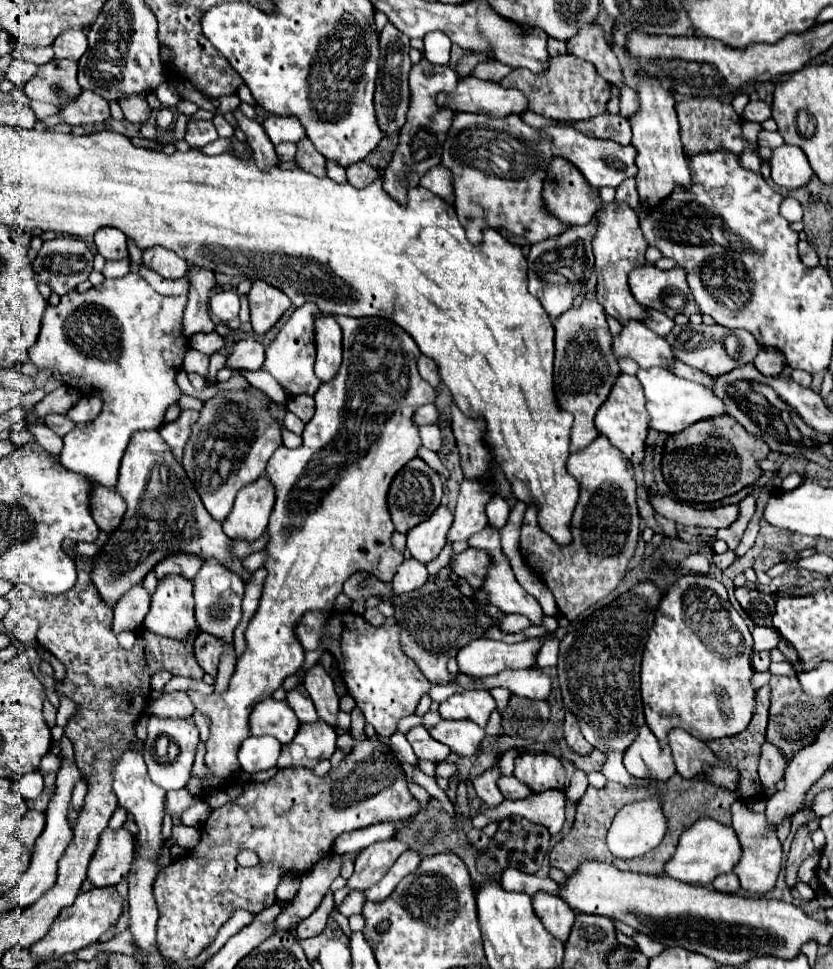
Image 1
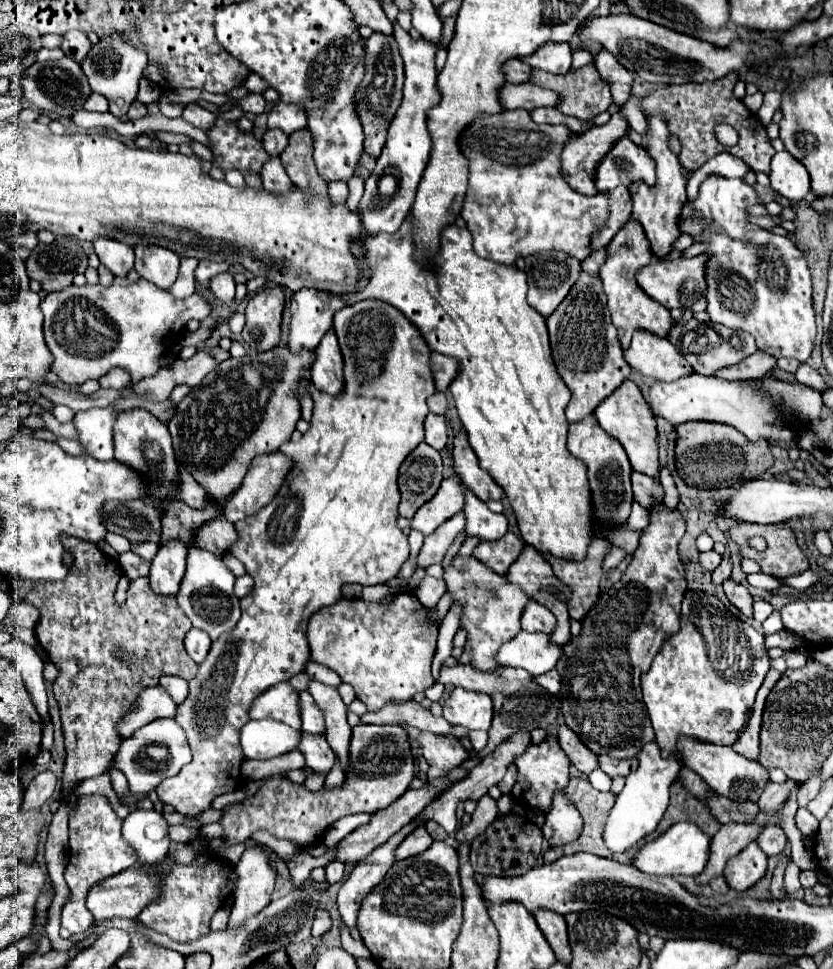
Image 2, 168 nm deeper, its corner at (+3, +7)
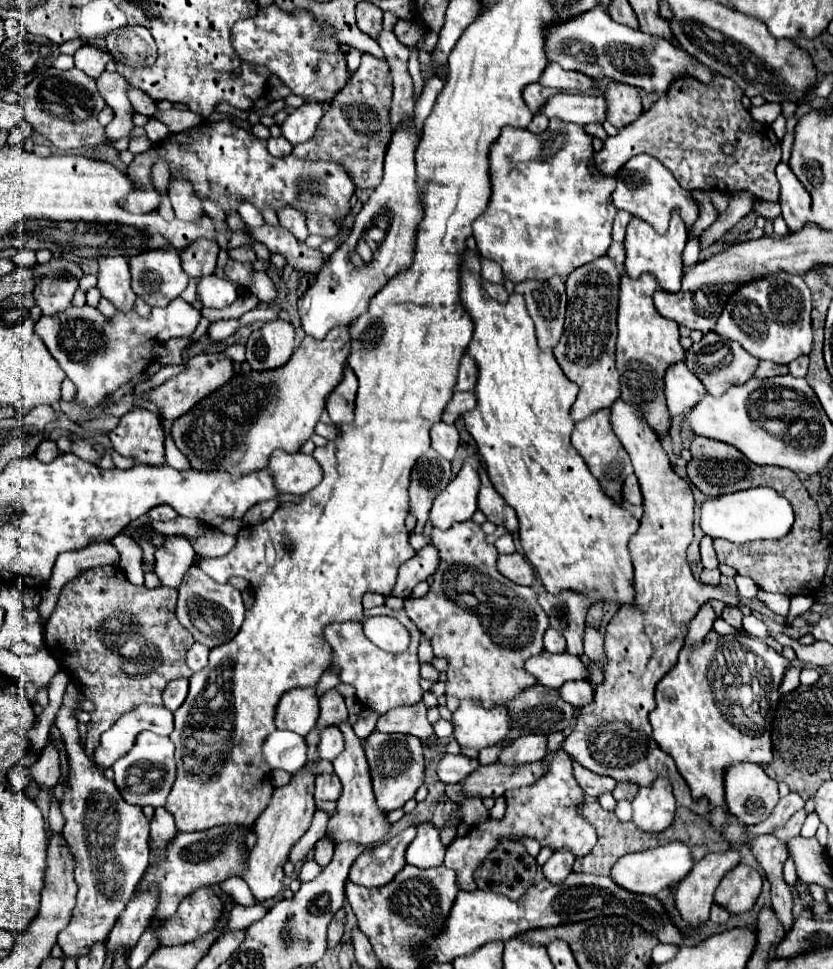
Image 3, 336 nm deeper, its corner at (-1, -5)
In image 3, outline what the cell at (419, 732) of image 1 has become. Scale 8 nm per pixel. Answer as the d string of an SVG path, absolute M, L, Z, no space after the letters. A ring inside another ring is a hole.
M445 754L439 762L437 774L443 782L463 782L479 766L477 758L465 758L459 754Z

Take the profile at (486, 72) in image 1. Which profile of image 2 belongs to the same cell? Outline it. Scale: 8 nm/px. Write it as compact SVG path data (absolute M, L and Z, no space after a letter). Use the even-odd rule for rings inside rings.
M511 58L503 64L503 74L507 78L507 82L513 82L513 84L521 84L521 82L527 82L529 80L529 74L531 74L531 68L529 64L517 60L517 58Z

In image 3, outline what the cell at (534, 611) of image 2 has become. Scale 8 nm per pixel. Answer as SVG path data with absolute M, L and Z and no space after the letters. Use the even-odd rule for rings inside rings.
M549 628L545 632L545 650L551 654L561 654L565 652L565 642L563 642L563 634L559 634L557 630Z

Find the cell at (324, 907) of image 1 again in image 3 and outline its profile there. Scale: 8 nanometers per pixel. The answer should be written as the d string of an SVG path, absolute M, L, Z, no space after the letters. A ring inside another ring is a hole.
M333 920L329 924L329 948L333 948L335 944L339 944L341 934L343 934L343 926L345 926L345 922L341 922L341 920Z

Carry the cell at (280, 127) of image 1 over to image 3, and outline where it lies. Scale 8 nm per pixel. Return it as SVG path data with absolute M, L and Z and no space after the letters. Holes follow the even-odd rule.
M305 102L303 106L299 106L297 110L293 110L287 120L281 124L281 132L283 136L295 146L295 144L301 144L301 142L307 142L315 130L317 130L317 124L323 116L323 106L317 104L317 102Z

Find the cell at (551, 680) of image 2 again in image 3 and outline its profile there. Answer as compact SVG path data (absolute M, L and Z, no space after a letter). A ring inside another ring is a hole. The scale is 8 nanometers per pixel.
M587 680L567 682L567 684L563 684L563 686L559 688L559 692L561 692L561 696L563 696L565 702L569 702L569 704L573 704L573 706L577 706L577 708L585 706L587 702L591 702L591 698L593 698L593 694L595 694L593 686L591 686Z

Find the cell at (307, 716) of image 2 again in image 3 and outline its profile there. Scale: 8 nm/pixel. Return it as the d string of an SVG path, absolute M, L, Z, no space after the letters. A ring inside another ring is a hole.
M329 726L321 732L321 742L319 742L319 756L325 760L335 760L343 752L343 732L337 726Z

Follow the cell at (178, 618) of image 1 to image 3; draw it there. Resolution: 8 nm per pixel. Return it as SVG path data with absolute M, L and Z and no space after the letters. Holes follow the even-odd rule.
M165 536L165 542L157 548L155 554L155 574L159 576L163 586L177 588L183 580L183 574L191 568L195 560L195 550L187 536Z

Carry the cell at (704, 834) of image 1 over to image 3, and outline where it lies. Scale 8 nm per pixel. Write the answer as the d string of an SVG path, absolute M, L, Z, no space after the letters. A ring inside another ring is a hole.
M671 842L671 844L657 846L653 850L645 850L645 852L637 852L637 854L625 854L611 868L611 880L617 886L623 886L625 890L633 890L635 894L655 896L659 890L669 888L673 882L683 880L691 872L691 868L693 868L693 860L691 860L689 846L683 846L681 842Z

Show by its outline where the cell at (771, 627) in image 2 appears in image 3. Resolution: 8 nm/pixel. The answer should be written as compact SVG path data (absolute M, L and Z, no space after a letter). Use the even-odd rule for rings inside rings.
M792 596L787 621L791 623L798 615L807 612L814 602L812 596Z

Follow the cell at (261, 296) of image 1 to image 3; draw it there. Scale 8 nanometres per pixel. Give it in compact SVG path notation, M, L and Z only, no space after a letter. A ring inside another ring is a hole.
M285 320L267 322L261 330L253 332L247 342L247 362L249 362L251 370L275 370L275 368L287 364L287 360L293 354L293 338L295 338L293 326Z

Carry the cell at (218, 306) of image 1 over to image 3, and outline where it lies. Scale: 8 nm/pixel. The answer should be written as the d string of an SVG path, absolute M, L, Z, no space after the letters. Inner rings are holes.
M203 276L197 282L197 298L203 306L209 308L225 308L231 306L237 298L237 290L229 280L223 280L219 276Z

